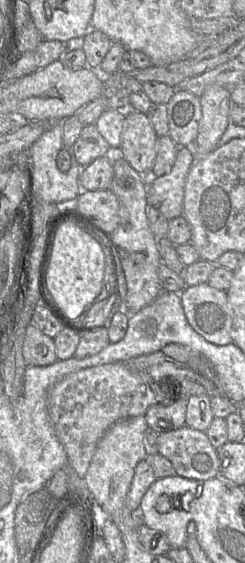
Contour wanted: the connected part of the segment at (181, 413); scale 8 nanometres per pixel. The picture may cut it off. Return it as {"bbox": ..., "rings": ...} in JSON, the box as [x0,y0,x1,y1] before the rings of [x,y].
{"bbox":[145,399,189,434],"rings":[[[180,399],[171,405],[152,405],[145,413],[149,428],[159,434],[177,430],[186,425],[186,410],[189,399]]]}

